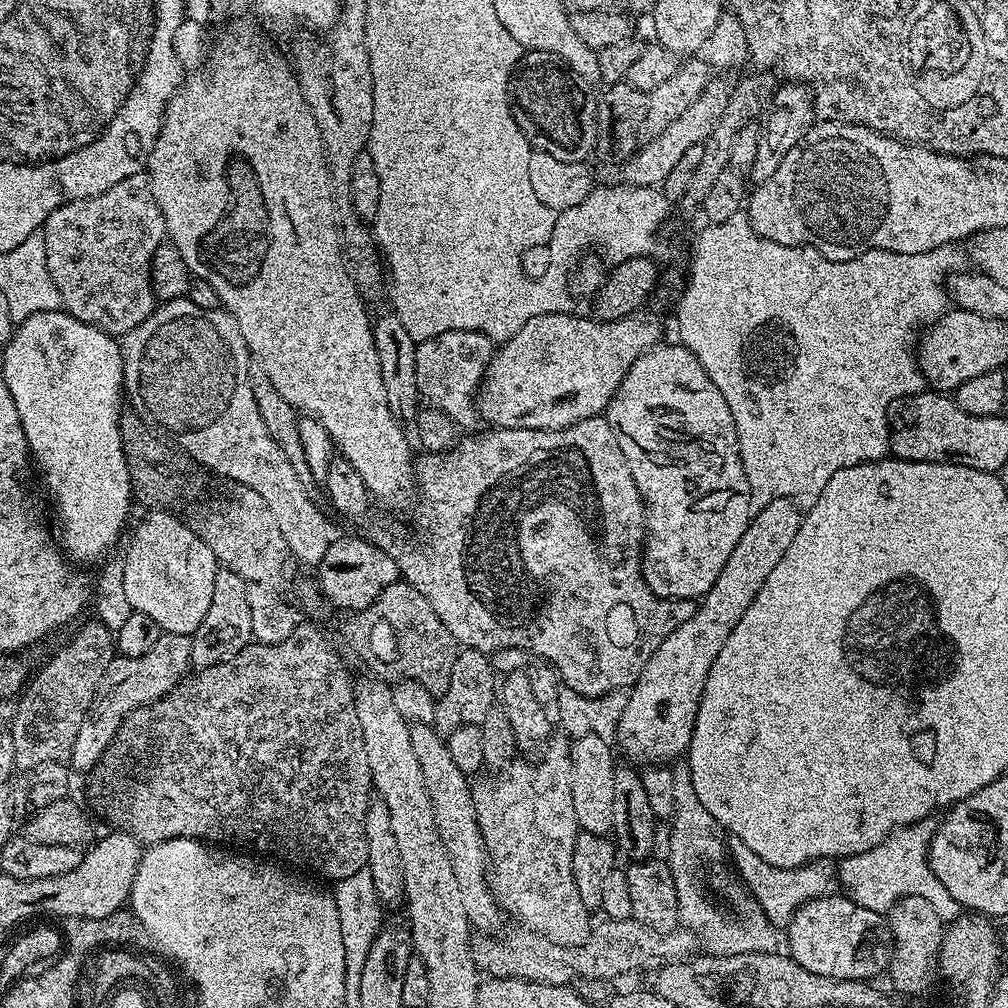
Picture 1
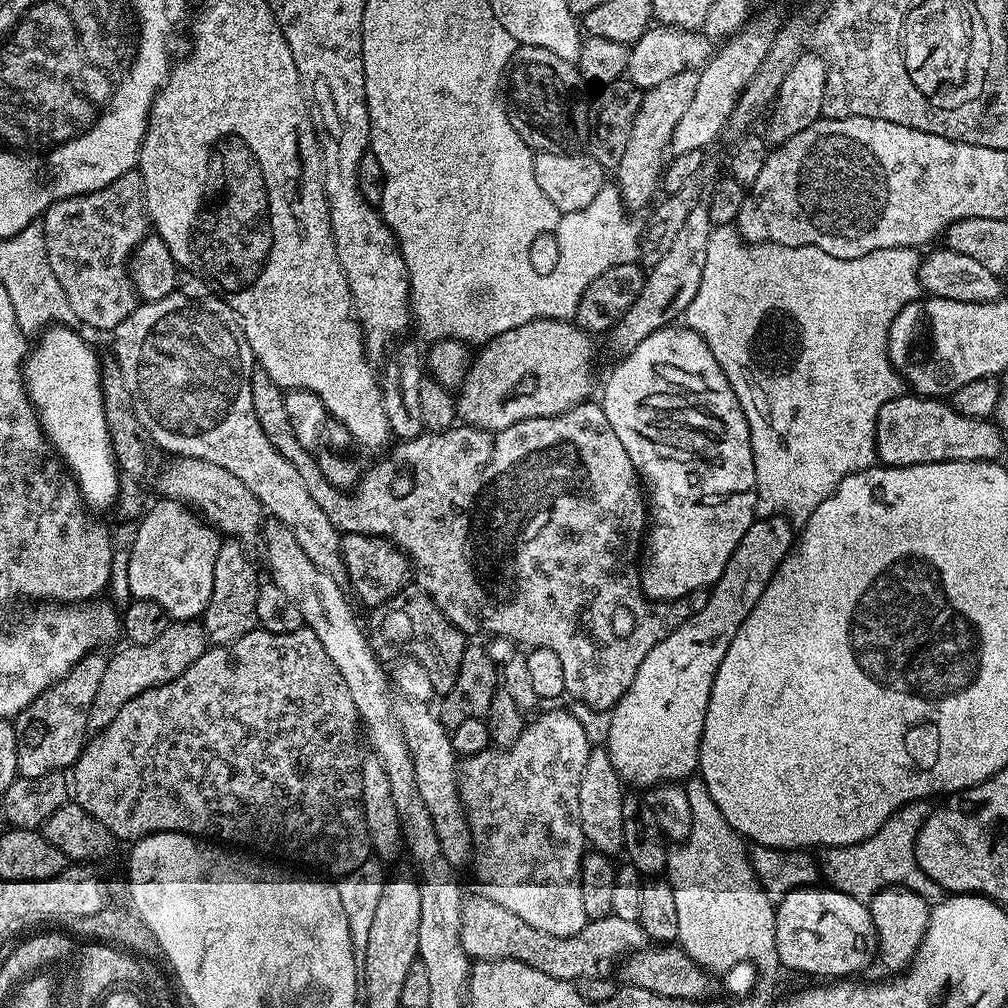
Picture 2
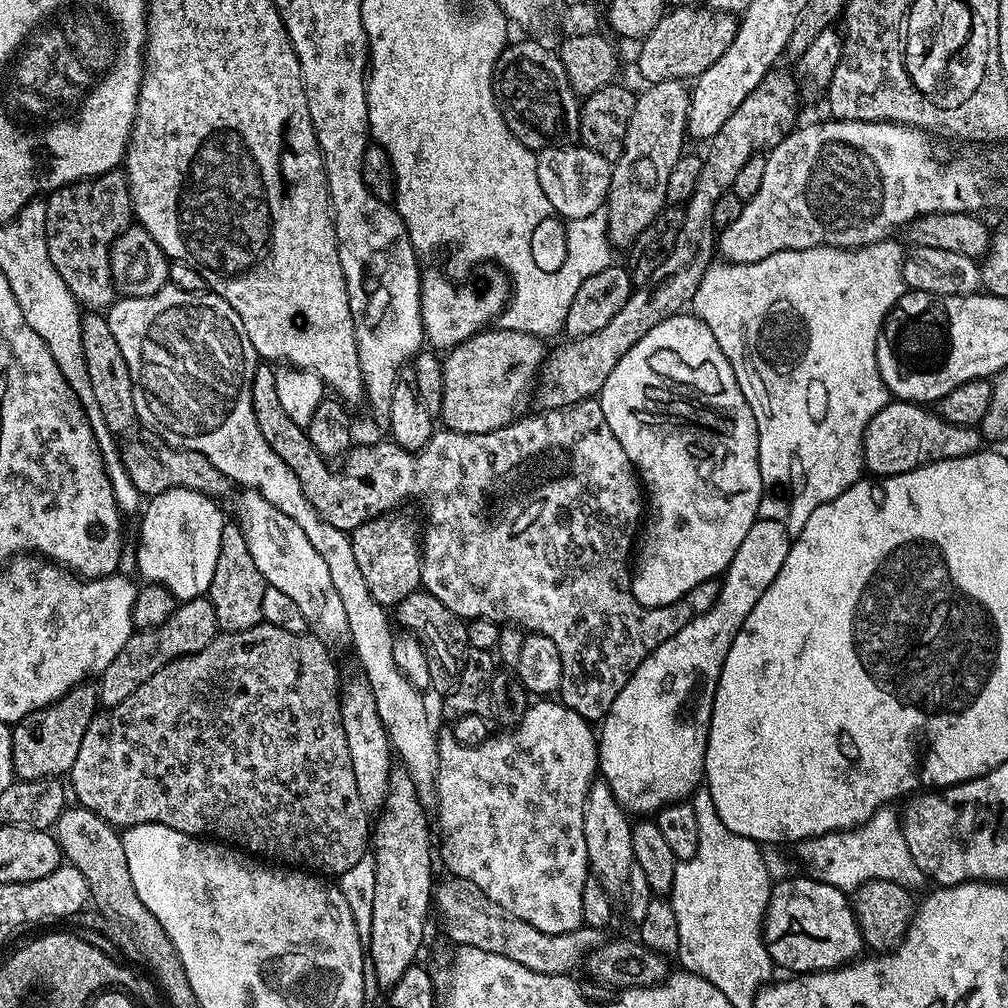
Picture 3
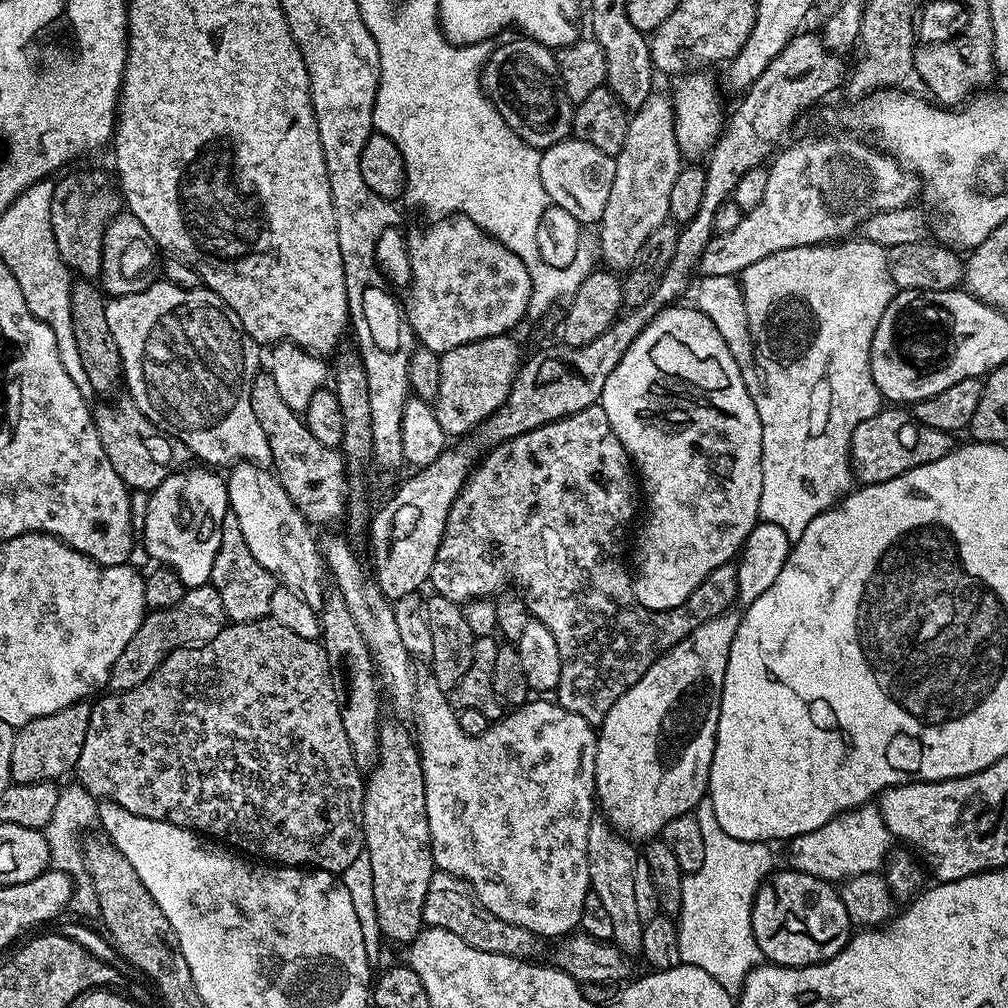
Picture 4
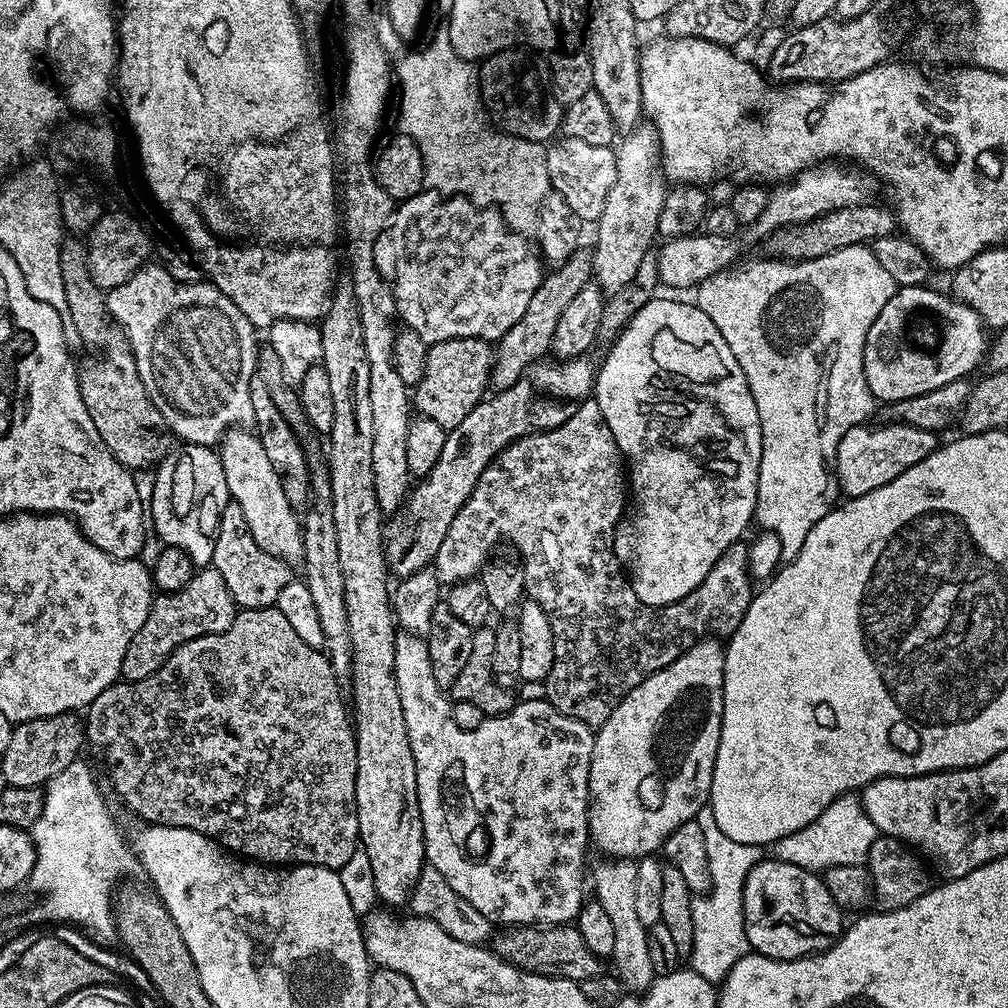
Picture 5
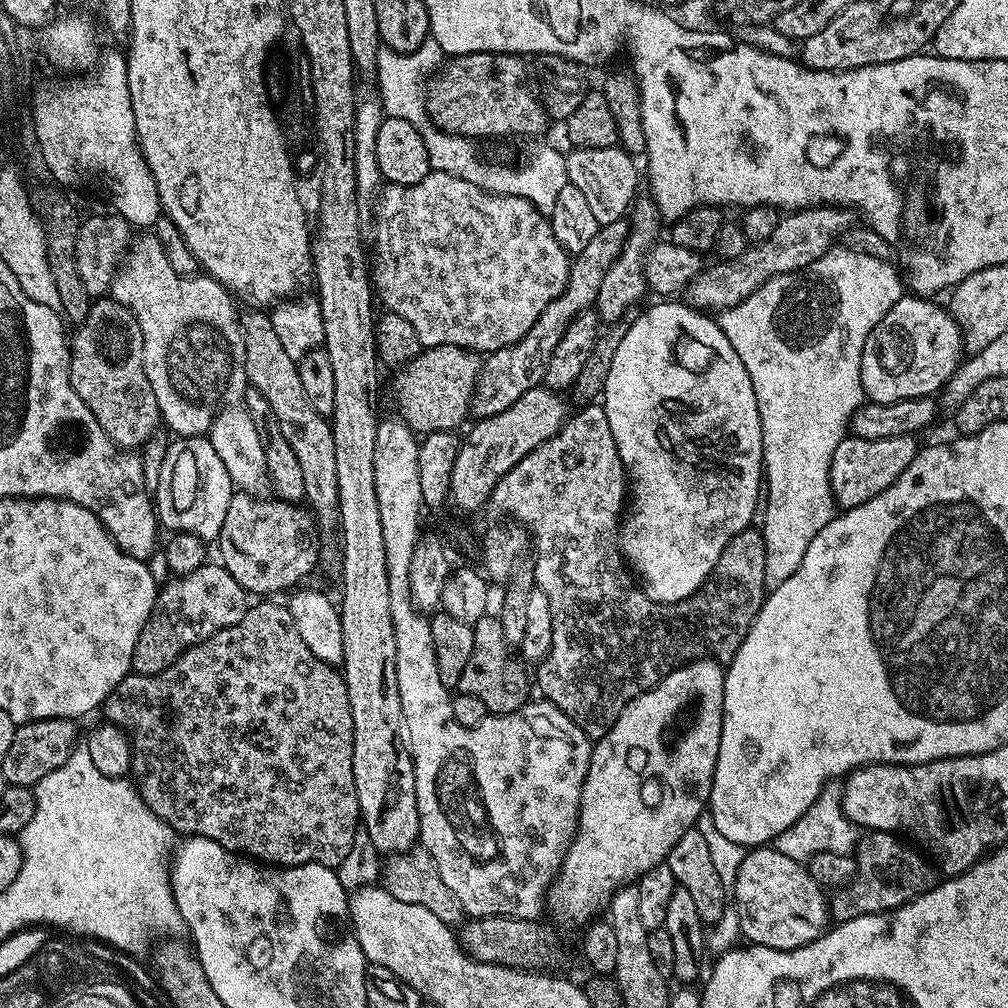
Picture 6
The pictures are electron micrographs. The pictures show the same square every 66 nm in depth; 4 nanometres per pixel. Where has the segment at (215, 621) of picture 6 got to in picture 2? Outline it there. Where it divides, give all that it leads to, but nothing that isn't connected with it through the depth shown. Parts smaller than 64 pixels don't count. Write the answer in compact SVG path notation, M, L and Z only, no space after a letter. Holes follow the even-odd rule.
M199 619L181 620L169 623L168 628L162 630L162 634L158 634L158 638L154 638L154 642L128 644L124 646L121 652L111 653L108 656L106 674L102 674L102 683L98 685L98 694L94 694L94 706L90 706L89 729L93 733L101 732L106 726L110 726L110 722L114 722L118 710L122 710L122 706L126 706L126 702L130 702L130 698L142 694L148 688L156 688L159 684L165 684L174 678L178 678L178 674L185 672L203 654L208 641L208 635L205 634L203 623Z

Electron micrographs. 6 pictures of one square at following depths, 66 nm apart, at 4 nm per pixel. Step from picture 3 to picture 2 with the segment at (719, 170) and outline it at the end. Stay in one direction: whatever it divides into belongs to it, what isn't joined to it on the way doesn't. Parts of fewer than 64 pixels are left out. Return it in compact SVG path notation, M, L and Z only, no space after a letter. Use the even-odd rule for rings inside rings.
M707 203L696 204L686 217L682 230L674 237L670 250L666 250L664 257L647 269L640 295L634 298L630 310L626 310L624 317L608 329L608 348L616 358L629 356L638 342L650 338L650 334L658 330L675 325L683 317L686 306L690 306L690 302L694 302L694 294L698 294L702 270L706 266L706 242L710 240L713 227Z

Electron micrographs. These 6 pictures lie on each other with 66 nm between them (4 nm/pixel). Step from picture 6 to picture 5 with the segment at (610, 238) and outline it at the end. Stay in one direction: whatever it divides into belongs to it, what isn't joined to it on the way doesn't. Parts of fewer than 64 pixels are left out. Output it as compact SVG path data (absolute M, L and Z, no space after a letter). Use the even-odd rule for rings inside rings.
M581 250L575 252L569 260L559 265L555 269L556 273L551 273L550 279L541 287L535 299L530 304L530 310L522 317L522 319L506 333L503 338L498 341L498 353L495 357L495 366L490 381L491 387L496 390L505 390L513 388L526 375L529 367L537 362L545 359L544 355L552 352L552 343L554 342L554 332L558 330L558 322L562 318L562 314L566 314L566 308L573 304L580 296L584 288L594 280L594 260L591 255L586 254L587 251Z

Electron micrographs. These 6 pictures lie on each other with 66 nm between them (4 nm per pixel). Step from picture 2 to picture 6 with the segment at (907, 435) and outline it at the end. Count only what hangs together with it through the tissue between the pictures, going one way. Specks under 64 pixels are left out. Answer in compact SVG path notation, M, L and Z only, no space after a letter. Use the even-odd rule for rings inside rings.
M849 435L834 450L834 458L830 462L830 490L836 499L837 509L853 508L870 502L886 486L890 486L914 462L918 451L916 436L895 436L894 438L878 438L867 440Z

